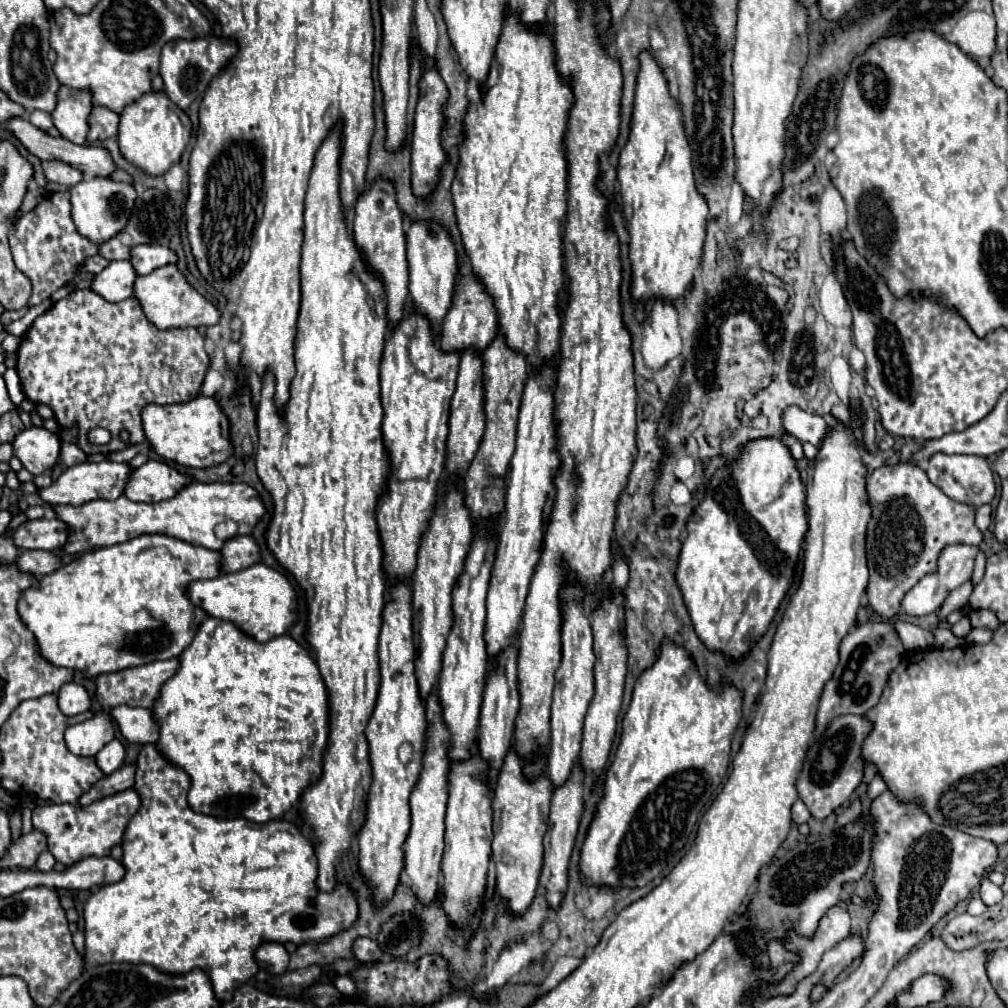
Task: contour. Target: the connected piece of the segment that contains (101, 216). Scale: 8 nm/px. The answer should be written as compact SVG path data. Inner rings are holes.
M89 178L73 186L71 190L71 204L73 204L73 222L77 230L93 242L107 242L111 236L121 232L129 220L133 202L137 198L135 188L125 182L115 182L111 178Z

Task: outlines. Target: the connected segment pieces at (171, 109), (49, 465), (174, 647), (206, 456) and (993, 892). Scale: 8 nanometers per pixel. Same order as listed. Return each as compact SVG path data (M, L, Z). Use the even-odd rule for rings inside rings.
M151 90L143 94L137 102L127 104L125 110L121 112L119 148L121 148L121 154L131 164L135 164L137 168L153 176L161 176L171 168L171 164L175 164L181 158L191 138L189 130L191 130L191 124L181 122L177 108L175 104L171 104L165 90Z
M31 426L15 438L13 450L15 456L21 460L21 464L33 476L37 476L57 466L61 456L61 440L55 432Z
M142 534L123 544L89 550L53 574L43 576L37 590L29 588L23 592L19 616L35 634L41 654L51 664L79 670L91 678L155 660L177 658L191 644L199 624L207 618L205 610L191 604L188 585L195 580L217 578L219 574L223 574L219 572L219 552L164 534Z
M199 394L189 402L169 406L147 404L141 416L147 440L165 460L173 460L189 468L209 468L223 464L229 456L233 456L233 444L229 442L229 418L215 396Z
M987 878L981 880L981 888L979 888L979 892L981 892L981 900L983 900L987 906L993 906L993 904L997 904L997 902L1003 898L1001 888L995 886L995 884L993 884L991 880L987 880Z

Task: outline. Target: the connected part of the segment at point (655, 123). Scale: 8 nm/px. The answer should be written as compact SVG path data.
M641 50L637 60L639 72L631 128L617 166L623 214L631 234L631 294L639 302L651 296L667 296L675 302L687 292L699 266L709 206L695 186L691 146L683 132L683 108L671 94L655 56L649 50Z

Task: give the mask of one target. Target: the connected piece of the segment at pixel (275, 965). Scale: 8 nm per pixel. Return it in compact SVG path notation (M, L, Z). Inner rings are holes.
M265 942L255 950L255 960L259 962L261 968L273 972L273 974L283 974L289 964L289 954L283 944L279 942Z

